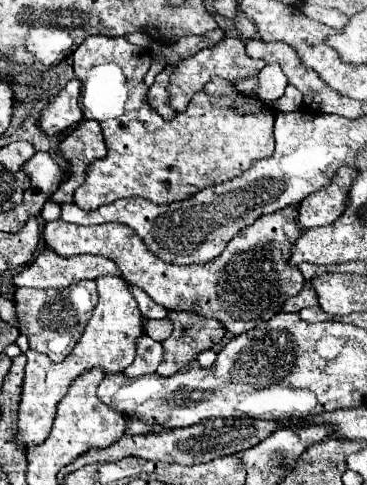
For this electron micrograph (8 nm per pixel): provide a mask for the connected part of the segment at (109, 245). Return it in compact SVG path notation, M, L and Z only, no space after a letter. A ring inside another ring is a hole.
M285 207L285 211L275 211L273 215L263 215L251 227L247 227L239 235L235 235L219 257L215 257L213 261L209 261L205 265L185 265L185 267L161 261L157 255L153 255L141 243L139 235L123 223L101 223L101 225L93 225L93 227L83 227L83 225L73 225L73 223L65 223L65 221L57 219L57 221L47 223L47 233L43 229L43 237L47 235L47 245L63 257L81 255L81 253L109 257L111 261L117 263L117 267L121 269L123 279L127 283L141 287L155 303L163 305L165 309L189 311L191 305L197 305L197 315L219 319L231 335L241 335L241 333L253 329L257 323L267 321L273 315L277 315L281 311L283 303L287 301L287 297L293 297L301 291L303 283L299 283L299 279L295 277L295 275L301 275L301 271L297 267L289 265L289 255L291 255L293 243L303 233L303 227L297 227L295 219L297 219L297 207Z

